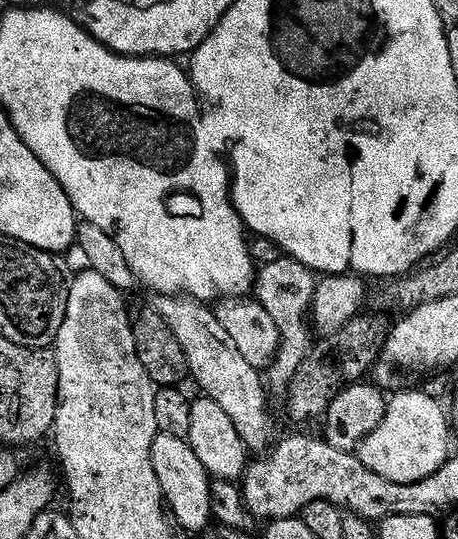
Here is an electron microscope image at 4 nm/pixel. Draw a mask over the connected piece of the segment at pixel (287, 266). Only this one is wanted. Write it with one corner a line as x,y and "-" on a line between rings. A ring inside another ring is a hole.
290,257
278,258
258,268
257,278
253,284
253,295
267,310
269,317
277,321
277,329
281,333
279,356
266,372
265,383
274,394
276,391
279,397
283,397
286,396
293,377
297,377
297,369
301,369
301,365
311,354
313,327
309,322
308,308
315,297
317,275
305,265
301,265
301,261
-
283,303
288,303
291,307
283,307

